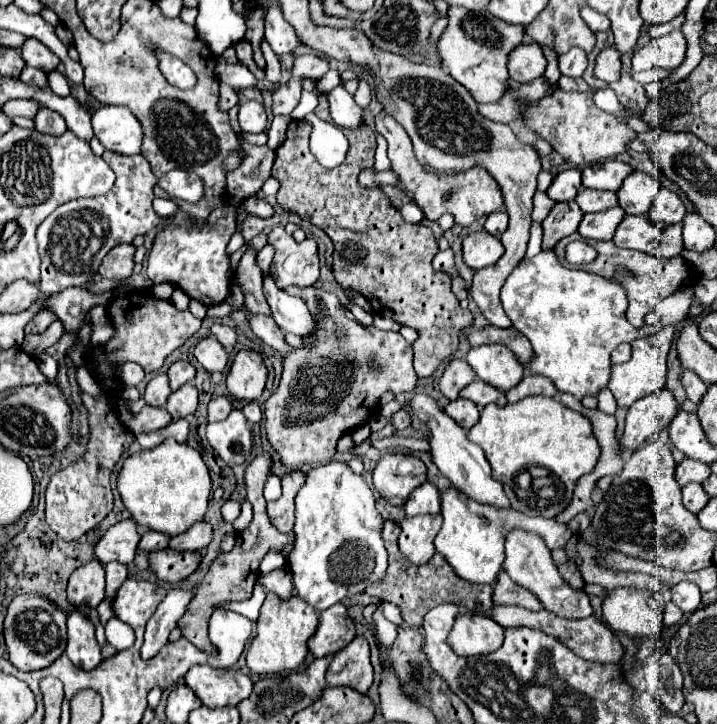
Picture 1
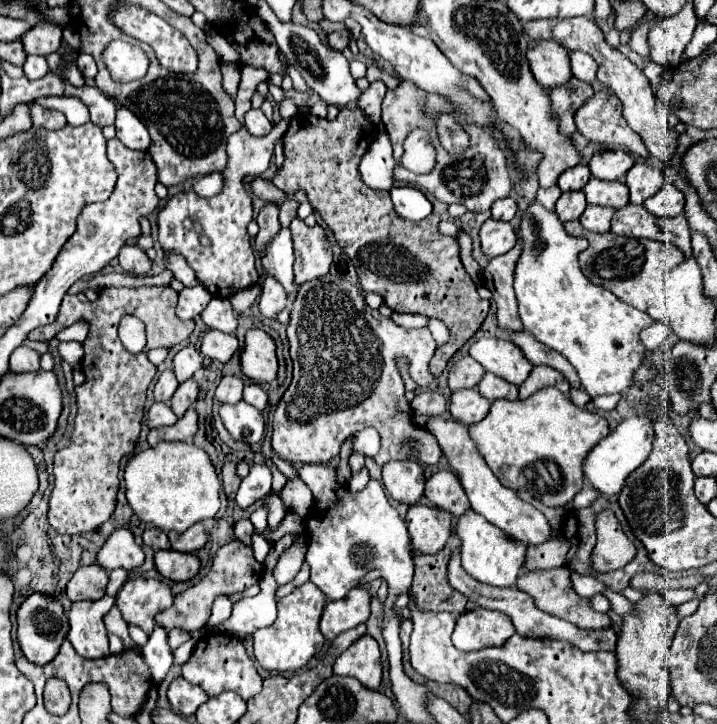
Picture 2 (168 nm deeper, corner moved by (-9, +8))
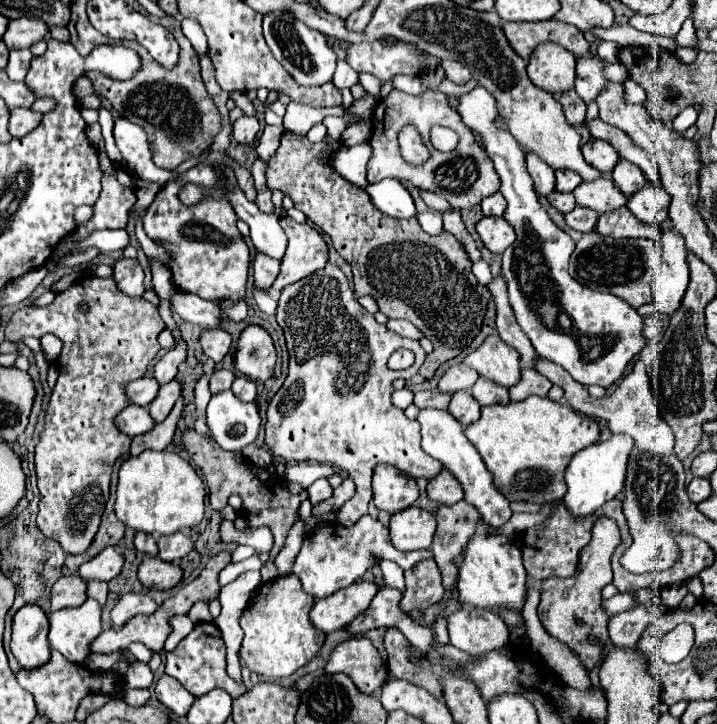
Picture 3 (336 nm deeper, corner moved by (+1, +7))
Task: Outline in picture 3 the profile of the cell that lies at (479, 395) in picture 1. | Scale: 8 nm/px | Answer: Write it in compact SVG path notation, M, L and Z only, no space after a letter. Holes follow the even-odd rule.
M478 379L476 385L470 389L470 393L476 397L476 401L480 405L492 405L492 403L498 403L498 405L508 405L510 403L510 397L508 397L508 389L494 383L494 381L488 381L488 379Z

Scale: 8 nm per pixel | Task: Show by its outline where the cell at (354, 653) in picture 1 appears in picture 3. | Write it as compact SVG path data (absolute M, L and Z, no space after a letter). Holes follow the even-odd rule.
M352 637L334 647L326 673L346 673L362 693L376 693L388 679L384 661L370 639Z

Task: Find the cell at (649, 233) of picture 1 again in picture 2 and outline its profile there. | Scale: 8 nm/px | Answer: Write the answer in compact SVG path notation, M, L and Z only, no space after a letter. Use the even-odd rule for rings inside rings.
M624 206L616 210L612 218L610 232L618 236L632 238L650 238L656 242L668 242L678 246L684 256L692 256L690 248L690 228L686 216L676 218L656 218L644 206Z

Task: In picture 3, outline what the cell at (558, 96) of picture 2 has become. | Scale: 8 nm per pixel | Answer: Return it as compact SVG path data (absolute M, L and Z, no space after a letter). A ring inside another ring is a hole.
M574 89L564 91L564 93L556 93L554 97L562 103L564 113L566 113L566 119L568 119L572 125L584 123L584 117L586 117L586 103L574 93Z

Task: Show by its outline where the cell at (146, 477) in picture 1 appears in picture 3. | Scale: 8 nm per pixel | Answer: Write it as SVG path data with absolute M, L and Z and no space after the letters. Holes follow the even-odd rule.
M142 451L138 457L128 457L118 473L116 517L134 531L150 535L172 535L194 527L204 517L204 483L196 469L176 453Z

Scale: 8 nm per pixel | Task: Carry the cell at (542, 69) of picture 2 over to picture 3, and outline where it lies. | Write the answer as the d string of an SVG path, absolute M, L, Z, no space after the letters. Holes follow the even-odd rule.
M542 43L528 59L528 77L544 91L568 91L574 87L576 57L560 45Z

